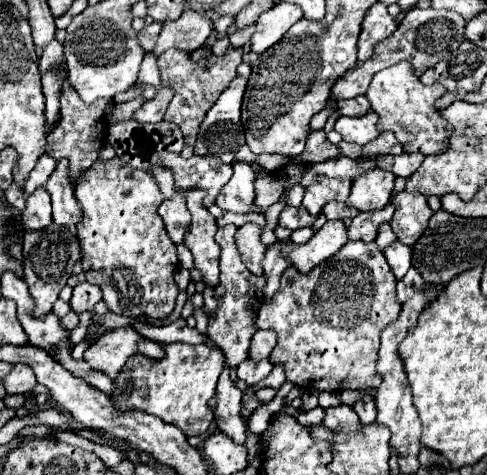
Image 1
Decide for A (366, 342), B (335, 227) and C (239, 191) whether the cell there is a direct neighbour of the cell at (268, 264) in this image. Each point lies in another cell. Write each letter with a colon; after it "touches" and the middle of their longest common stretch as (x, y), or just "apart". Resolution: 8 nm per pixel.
A: touches (278, 287)
B: touches (283, 254)
C: apart

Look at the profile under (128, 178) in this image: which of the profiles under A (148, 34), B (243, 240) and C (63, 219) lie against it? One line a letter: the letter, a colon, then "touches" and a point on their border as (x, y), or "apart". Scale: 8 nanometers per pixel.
A: apart
B: apart
C: touches (79, 205)

